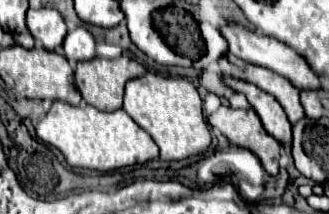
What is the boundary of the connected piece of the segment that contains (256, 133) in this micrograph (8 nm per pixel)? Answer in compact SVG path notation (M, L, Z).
M219 106L219 110L213 112L207 118L207 122L215 130L225 134L231 144L247 148L253 154L257 154L269 176L275 176L279 172L281 144L267 134L253 108L233 110L229 106Z

